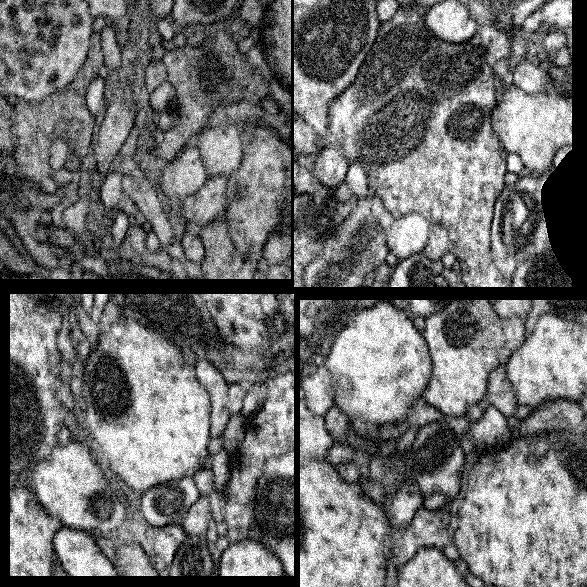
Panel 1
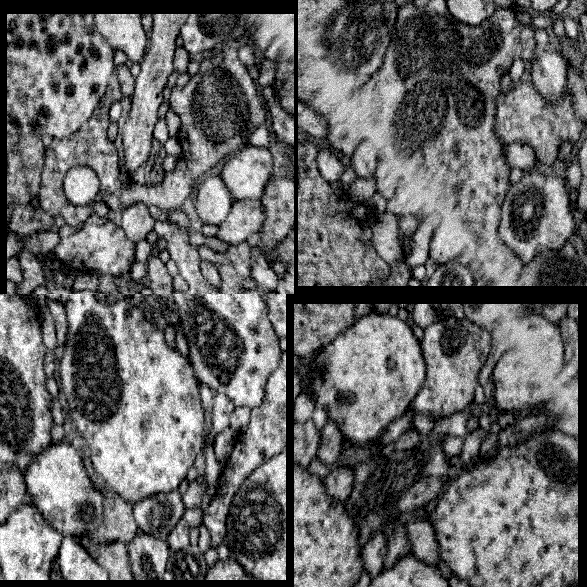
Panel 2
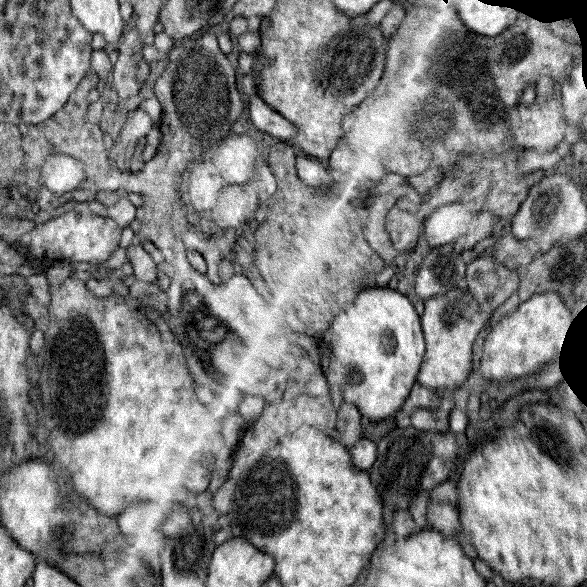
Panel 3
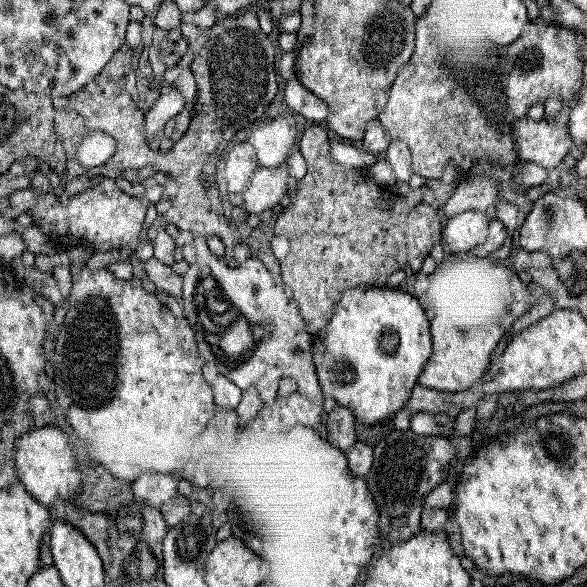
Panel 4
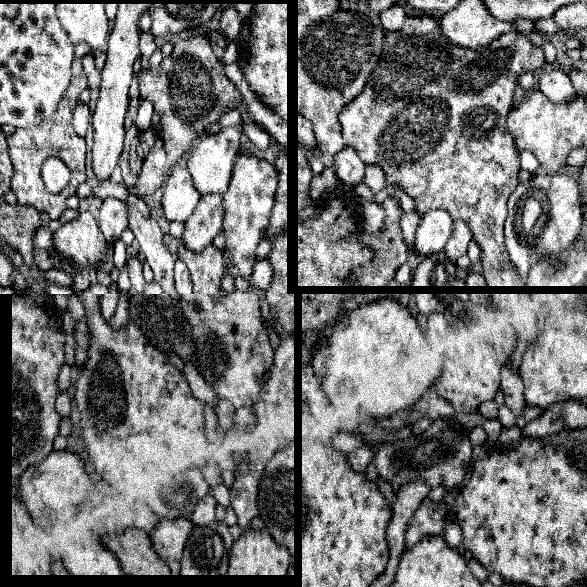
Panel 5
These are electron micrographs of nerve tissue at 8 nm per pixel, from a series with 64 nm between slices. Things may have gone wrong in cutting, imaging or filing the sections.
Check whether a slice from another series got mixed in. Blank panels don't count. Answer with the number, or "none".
none

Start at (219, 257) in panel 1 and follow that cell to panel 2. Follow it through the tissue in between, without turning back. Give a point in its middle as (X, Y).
(234, 266)

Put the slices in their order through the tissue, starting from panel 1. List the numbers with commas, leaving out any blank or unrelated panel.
1, 5, 2, 3, 4

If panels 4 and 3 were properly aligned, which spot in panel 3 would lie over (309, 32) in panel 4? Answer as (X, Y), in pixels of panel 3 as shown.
(269, 53)

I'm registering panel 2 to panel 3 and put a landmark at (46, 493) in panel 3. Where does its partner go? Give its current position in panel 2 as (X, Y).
(68, 471)

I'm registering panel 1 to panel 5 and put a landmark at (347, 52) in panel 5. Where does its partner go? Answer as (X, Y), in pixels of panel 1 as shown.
(343, 42)

